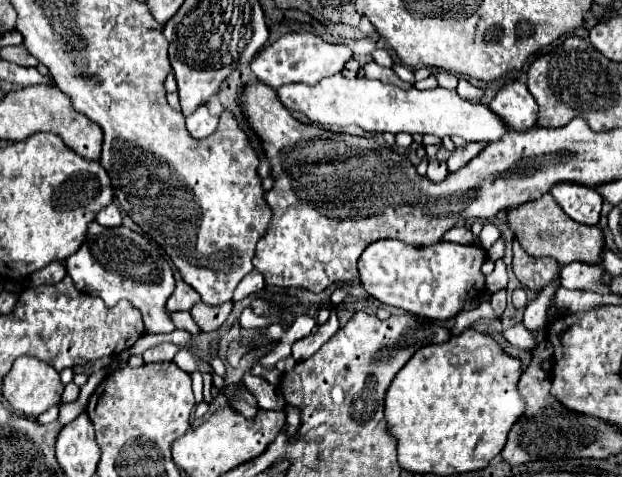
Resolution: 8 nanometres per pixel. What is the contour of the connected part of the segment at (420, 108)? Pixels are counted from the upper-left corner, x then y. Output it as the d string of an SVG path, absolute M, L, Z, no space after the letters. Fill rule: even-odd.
M335 73L333 77L325 77L323 81L315 85L305 83L289 83L277 89L279 101L289 111L299 111L307 115L313 123L319 123L323 127L327 125L359 125L365 131L371 133L431 133L437 137L453 137L459 135L465 141L477 141L477 143L491 143L497 141L507 129L501 125L501 119L487 109L481 103L471 103L467 99L461 99L457 91L447 91L443 87L419 91L415 87L411 89L399 89L393 85L385 85L375 79L355 77L347 79L343 73Z

